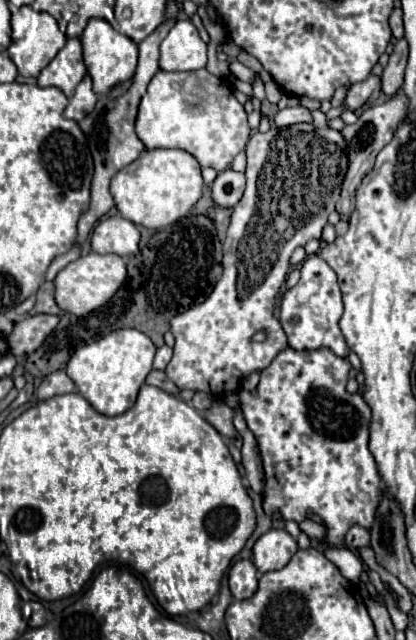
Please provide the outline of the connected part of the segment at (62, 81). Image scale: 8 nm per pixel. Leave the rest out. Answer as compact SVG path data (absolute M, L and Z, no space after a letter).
M69 38L67 44L59 50L59 54L41 70L37 84L39 86L55 86L63 90L65 96L73 96L77 84L87 74L83 64L83 50L77 38Z

